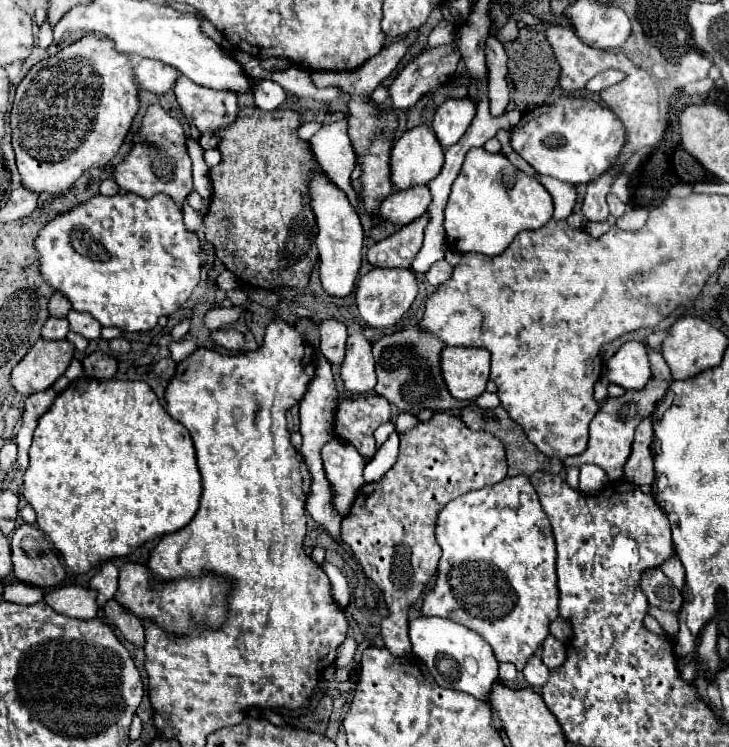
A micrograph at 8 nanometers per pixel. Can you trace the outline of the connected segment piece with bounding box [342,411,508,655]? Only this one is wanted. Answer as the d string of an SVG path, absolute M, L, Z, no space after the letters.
M436 411L430 421L424 421L418 427L400 435L400 453L394 467L380 481L364 483L356 493L350 513L342 519L344 543L350 545L354 557L362 565L364 575L370 577L384 591L390 615L382 619L380 634L384 639L384 646L390 649L390 653L406 655L412 649L408 635L410 605L414 605L428 581L436 575L438 561L442 555L442 549L434 533L438 513L448 501L460 497L462 493L500 483L508 475L504 445L500 443L502 441L498 441L490 433L478 433L468 429L460 417Z

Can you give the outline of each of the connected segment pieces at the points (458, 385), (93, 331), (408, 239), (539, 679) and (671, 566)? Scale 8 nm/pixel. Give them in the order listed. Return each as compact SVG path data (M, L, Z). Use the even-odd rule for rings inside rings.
M444 347L440 353L440 369L454 399L474 399L486 389L490 353L476 347Z
M72 309L72 311L68 313L68 323L70 323L70 331L86 337L88 341L94 341L94 339L100 337L100 329L102 329L102 327L100 327L98 321L94 321L94 317L88 315L88 313L78 313L78 311Z
M424 213L414 223L402 227L400 231L382 239L380 243L374 243L368 249L370 257L366 255L366 259L374 267L410 267L416 253L422 247L422 237L428 221L430 221L430 215Z
M530 657L530 661L528 661L528 665L524 667L524 677L526 677L526 681L534 687L534 689L540 689L546 681L548 681L548 677L550 677L550 669L546 669L546 665L542 665L542 661L540 661L540 657Z
M672 555L672 557L668 557L668 559L664 561L662 571L666 573L666 577L668 577L678 589L684 587L684 569L682 569L682 563L678 561L676 555Z

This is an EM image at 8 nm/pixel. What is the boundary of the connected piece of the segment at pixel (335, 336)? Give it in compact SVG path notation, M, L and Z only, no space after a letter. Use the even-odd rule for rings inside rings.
M334 319L320 321L320 353L334 365L340 365L344 359L344 345L346 345L346 325Z

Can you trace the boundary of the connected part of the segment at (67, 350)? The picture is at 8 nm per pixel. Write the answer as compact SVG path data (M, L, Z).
M38 339L22 361L12 369L10 383L22 395L32 395L52 387L52 383L64 375L74 345L68 341L44 341Z

